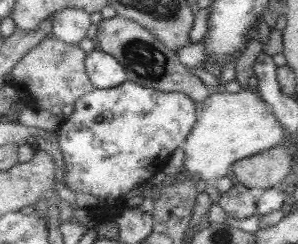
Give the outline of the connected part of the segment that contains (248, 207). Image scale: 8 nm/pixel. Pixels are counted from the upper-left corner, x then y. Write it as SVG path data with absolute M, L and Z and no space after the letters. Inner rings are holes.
M237 183L220 195L215 205L224 211L226 217L232 219L244 219L257 213L253 191Z

